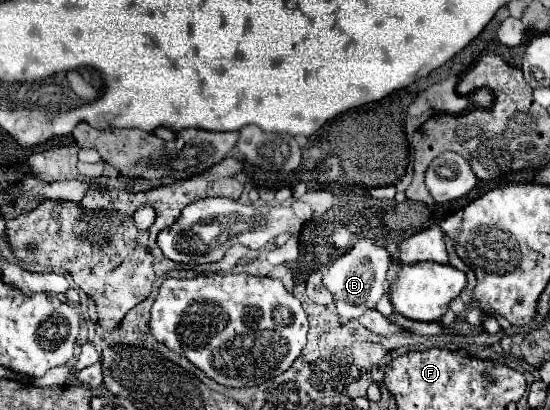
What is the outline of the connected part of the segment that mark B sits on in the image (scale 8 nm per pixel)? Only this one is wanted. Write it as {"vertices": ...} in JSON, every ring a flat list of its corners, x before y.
{"vertices":[[360,239,346,255,338,257,330,265,320,267,316,272,322,275,323,286,334,295,334,305,338,315,344,321,356,321,368,309,374,309,380,297,384,295,388,267,390,267,388,251,370,239]]}

